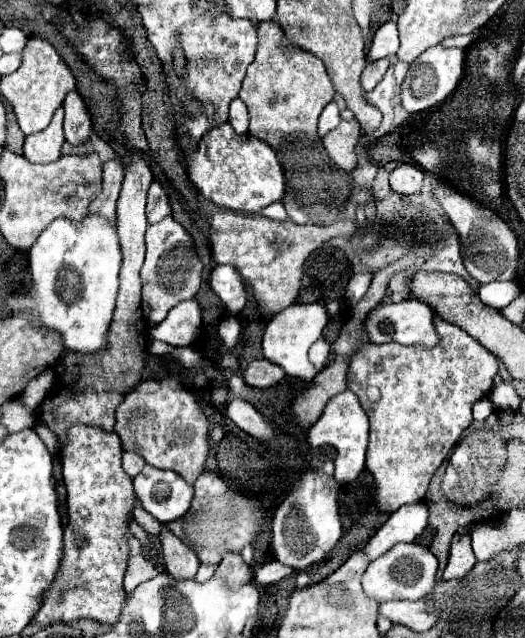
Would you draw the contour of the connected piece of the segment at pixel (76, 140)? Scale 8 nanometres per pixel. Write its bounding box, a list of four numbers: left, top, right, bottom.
[63,91,91,145]

